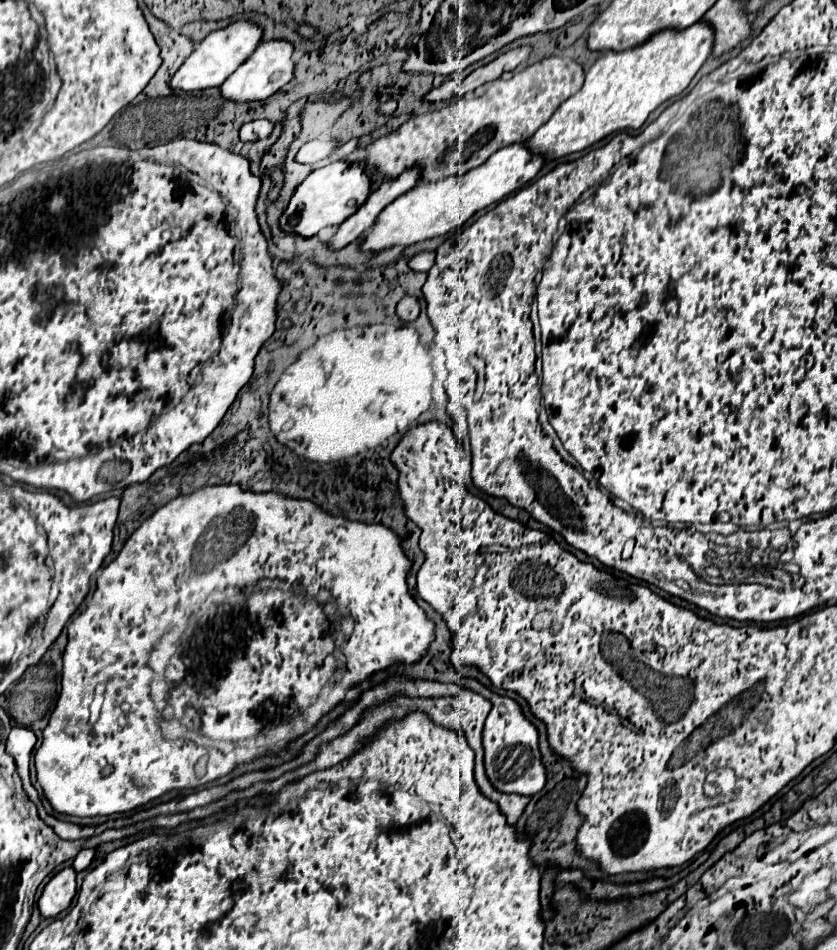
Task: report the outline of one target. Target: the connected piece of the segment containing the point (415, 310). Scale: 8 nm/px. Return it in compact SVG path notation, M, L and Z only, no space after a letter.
M405 296L396 306L396 314L403 322L415 320L420 313L420 305L417 298Z

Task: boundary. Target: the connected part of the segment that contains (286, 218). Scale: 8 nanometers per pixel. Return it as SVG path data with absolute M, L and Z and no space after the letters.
M329 162L323 168L313 170L303 184L297 186L287 210L281 216L281 228L285 232L295 232L301 236L315 236L321 228L331 224L341 224L351 214L357 212L357 208L369 198L373 192L373 178L363 170L357 162Z

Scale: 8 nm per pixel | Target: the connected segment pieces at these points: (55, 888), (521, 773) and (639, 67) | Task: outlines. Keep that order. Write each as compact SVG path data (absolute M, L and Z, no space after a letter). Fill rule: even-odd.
M63 868L45 884L43 894L37 902L39 910L45 918L55 918L59 912L69 908L75 892L77 892L75 876L77 876L75 868Z
M461 678L459 682L463 688L475 686L475 692L487 698L492 704L492 709L486 718L487 724L490 722L502 722L503 730L483 730L483 748L485 748L485 770L493 786L501 792L515 792L515 794L525 794L533 796L537 794L547 780L547 772L541 760L541 750L539 750L539 732L537 728L525 718L521 706L509 698L492 692L490 688L485 688L481 682L475 678ZM503 705L503 714L500 709Z
M699 20L683 30L665 28L655 32L639 46L621 52L603 52L585 74L583 88L567 98L549 122L531 136L531 150L553 160L585 150L609 134L641 128L659 104L681 94L689 86L697 70L711 56L713 42L715 28Z

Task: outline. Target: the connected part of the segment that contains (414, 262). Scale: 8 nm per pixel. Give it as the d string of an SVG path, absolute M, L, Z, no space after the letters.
M419 252L409 260L409 268L417 272L429 272L435 264L435 252Z

